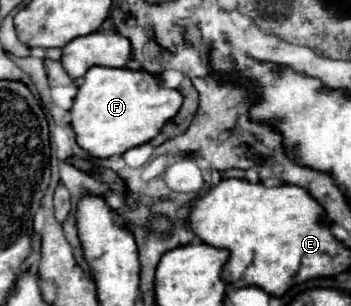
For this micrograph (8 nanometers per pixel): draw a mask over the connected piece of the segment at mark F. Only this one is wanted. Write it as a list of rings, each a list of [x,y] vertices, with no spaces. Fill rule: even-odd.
[[[90,67],[78,85],[78,93],[70,109],[70,125],[76,133],[78,145],[88,151],[90,157],[104,159],[148,143],[180,107],[182,95],[176,89],[164,89],[156,75],[124,67]]]

